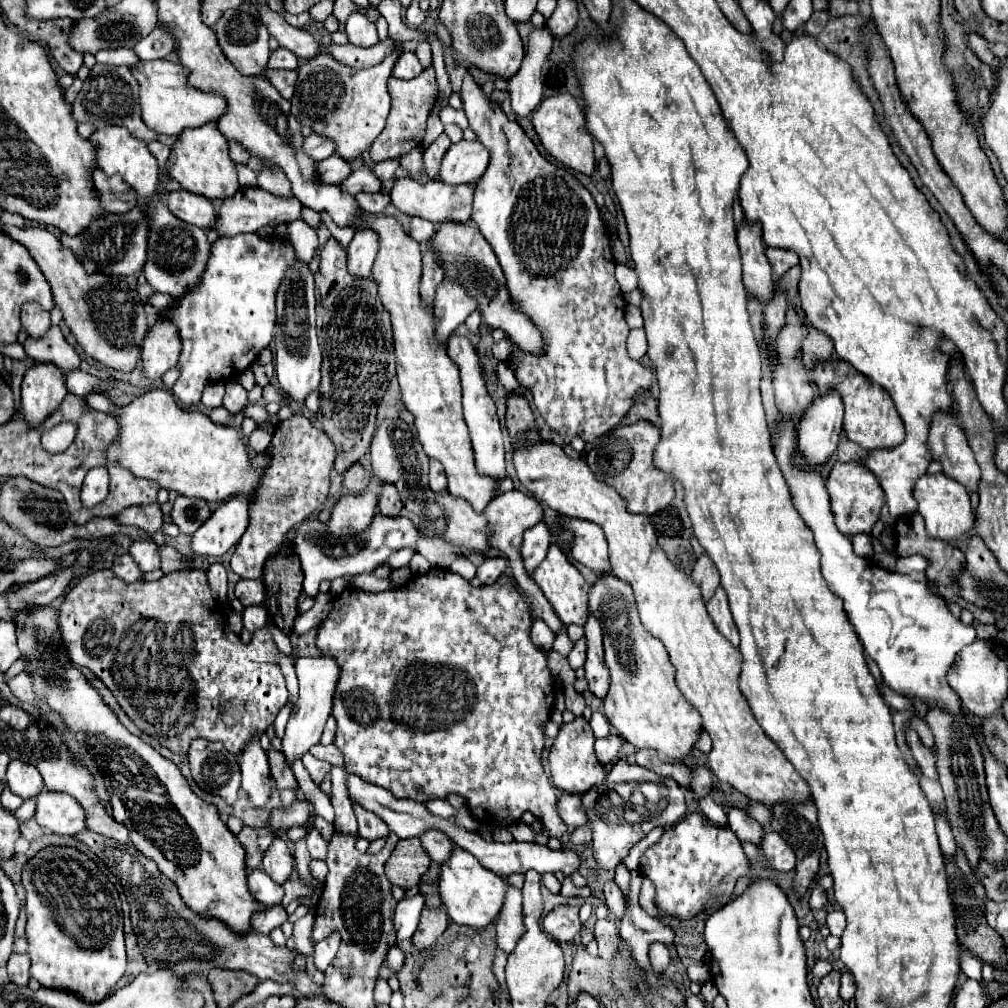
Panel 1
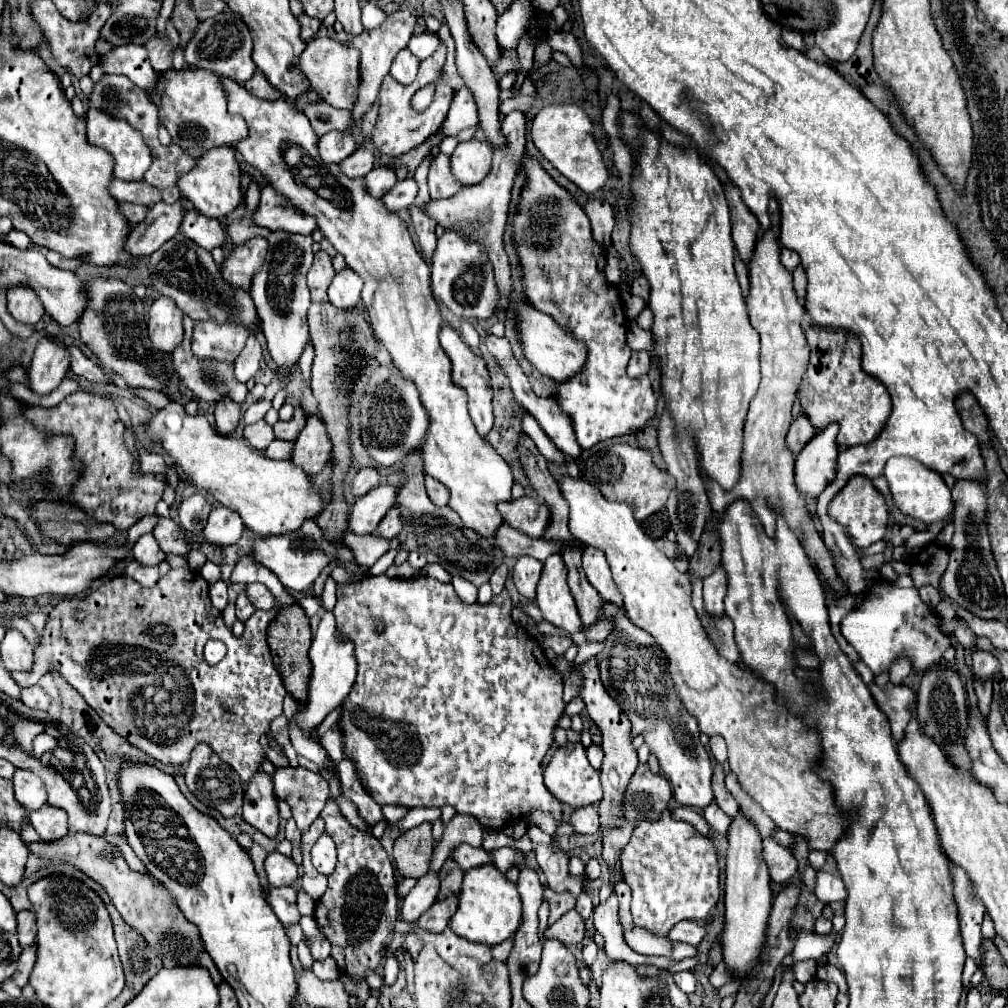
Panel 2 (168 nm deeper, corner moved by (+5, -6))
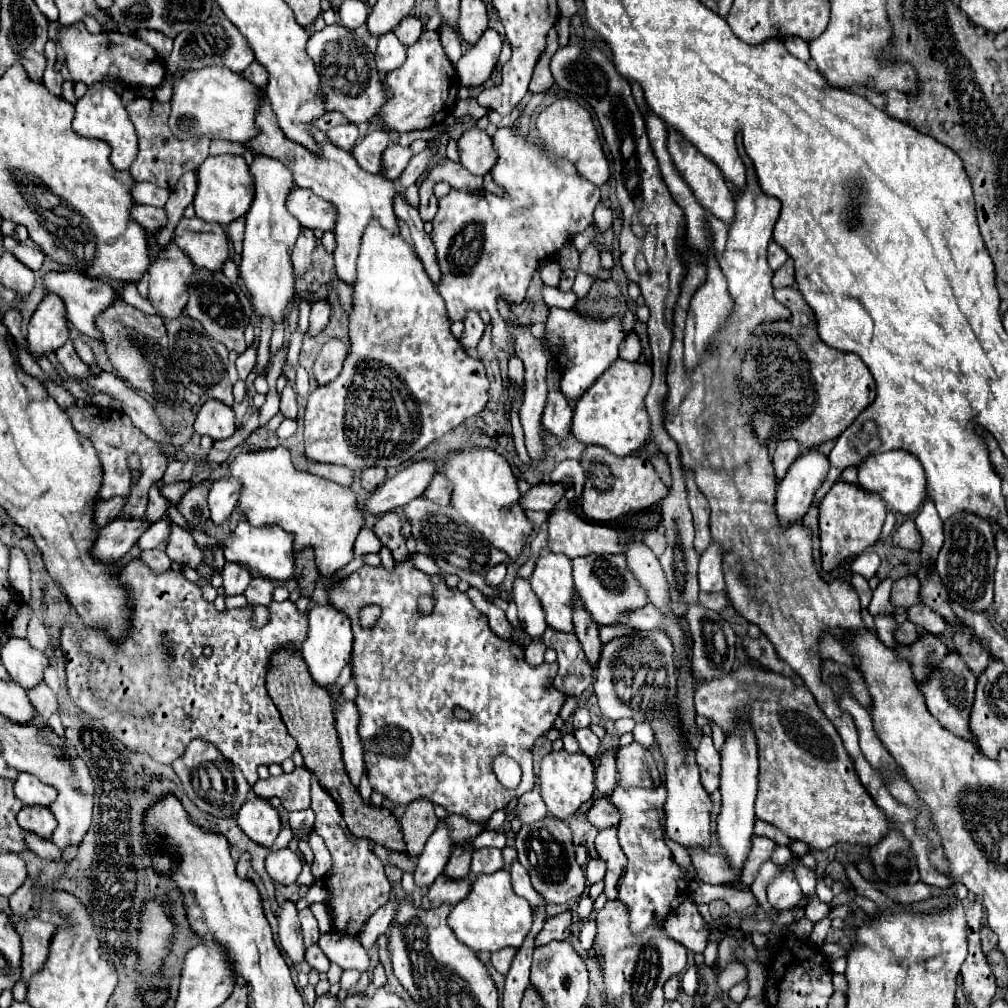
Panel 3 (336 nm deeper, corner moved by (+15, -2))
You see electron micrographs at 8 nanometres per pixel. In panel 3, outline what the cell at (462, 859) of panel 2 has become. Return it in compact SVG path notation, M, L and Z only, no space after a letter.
M474 849L472 853L472 873L494 873L496 869L502 869L502 853L500 849Z

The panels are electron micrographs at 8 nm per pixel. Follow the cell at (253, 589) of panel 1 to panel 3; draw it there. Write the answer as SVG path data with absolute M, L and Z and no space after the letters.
M254 577L244 591L244 597L248 599L248 605L268 605L272 601L274 583L264 577Z

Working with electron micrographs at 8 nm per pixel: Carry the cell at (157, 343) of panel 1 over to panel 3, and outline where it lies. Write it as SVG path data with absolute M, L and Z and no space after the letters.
M170 241L160 247L160 253L148 273L148 301L156 309L156 315L164 321L174 321L188 301L188 293L184 289L190 283L192 261L176 243Z

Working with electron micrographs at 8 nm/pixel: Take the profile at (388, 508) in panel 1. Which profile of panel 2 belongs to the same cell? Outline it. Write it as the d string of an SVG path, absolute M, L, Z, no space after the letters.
M394 507L390 513L386 513L386 517L380 521L378 529L376 529L376 535L378 537L384 537L384 539L394 539L398 537L402 531L402 519L400 519L400 511L398 507Z

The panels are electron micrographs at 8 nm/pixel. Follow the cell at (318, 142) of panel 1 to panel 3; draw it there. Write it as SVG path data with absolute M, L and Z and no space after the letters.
M354 123L338 125L338 127L334 127L334 129L328 131L328 139L330 139L336 147L350 151L350 149L356 145L356 141L358 141L358 129L356 129Z

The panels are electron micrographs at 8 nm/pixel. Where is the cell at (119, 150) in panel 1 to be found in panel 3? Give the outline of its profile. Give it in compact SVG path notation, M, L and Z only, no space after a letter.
M96 83L96 85L88 87L86 95L80 97L74 103L74 107L76 107L76 117L72 121L72 129L84 137L94 137L94 139L106 141L112 149L110 163L114 165L114 169L126 171L138 155L138 137L136 137L134 125L132 125L126 109L124 109L120 95L114 89L110 89L102 83Z

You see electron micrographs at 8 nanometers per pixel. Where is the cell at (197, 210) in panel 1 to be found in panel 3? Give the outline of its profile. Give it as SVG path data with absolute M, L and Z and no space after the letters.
M182 217L176 231L174 231L174 243L190 255L192 263L210 271L220 271L222 263L228 259L228 239L224 227L212 223L206 225L202 221L202 227L192 223L192 219Z

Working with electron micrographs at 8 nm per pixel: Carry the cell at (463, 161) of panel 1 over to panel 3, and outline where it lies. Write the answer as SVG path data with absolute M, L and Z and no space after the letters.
M472 127L462 133L458 139L458 163L474 175L486 175L496 161L496 151L492 145L492 137Z

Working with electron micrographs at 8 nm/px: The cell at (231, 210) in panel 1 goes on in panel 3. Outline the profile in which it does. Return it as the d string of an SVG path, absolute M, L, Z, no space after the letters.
M292 189L288 195L288 211L300 221L302 227L308 229L320 229L320 231L332 231L336 221L336 211L328 201L322 201L308 189Z

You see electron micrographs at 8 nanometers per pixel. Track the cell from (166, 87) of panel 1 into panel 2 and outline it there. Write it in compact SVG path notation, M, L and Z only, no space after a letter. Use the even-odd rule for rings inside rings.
M204 69L166 71L160 75L160 83L156 93L150 93L150 99L158 105L162 123L166 125L172 139L182 145L182 149L196 147L198 151L208 151L220 145L236 145L248 137L248 127L242 115L228 111L228 97L216 73ZM160 83L166 89L164 93L160 93Z

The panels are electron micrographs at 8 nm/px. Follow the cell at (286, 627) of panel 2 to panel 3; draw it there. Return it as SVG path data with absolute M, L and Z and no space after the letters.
M290 645L280 647L276 653L270 657L270 665L266 669L266 689L276 703L288 733L296 739L298 749L304 757L306 769L320 781L322 789L328 791L328 795L338 803L344 821L354 837L366 837L386 849L392 851L404 851L404 839L400 833L398 821L390 815L388 809L374 807L370 803L364 803L356 787L352 787L342 755L340 755L340 741L338 733L334 727L334 715L332 715L332 701L326 689L318 689L318 685L312 681L304 659L300 657L300 651L292 649Z

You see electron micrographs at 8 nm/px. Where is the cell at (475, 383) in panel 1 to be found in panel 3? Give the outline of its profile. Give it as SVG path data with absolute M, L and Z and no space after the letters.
M372 221L362 237L362 247L360 247L360 257L358 257L358 279L354 289L354 309L350 315L350 343L352 349L344 361L342 373L330 381L328 385L318 387L310 397L308 397L308 405L306 405L306 415L304 415L304 441L306 441L306 455L320 461L320 463L332 463L332 465L344 465L350 467L354 471L362 471L366 467L396 467L400 463L406 463L410 457L414 457L418 451L426 449L432 441L438 439L438 429L442 433L458 427L462 421L466 421L468 417L478 415L486 401L488 401L488 379L486 379L486 371L480 359L472 359L470 355L466 355L466 351L462 349L460 341L452 335L450 325L452 321L448 319L446 313L446 305L440 297L440 293L434 289L430 277L424 273L424 265L422 261L412 253L412 249L406 245L404 239L400 237L392 237L386 229L382 229L376 221Z

